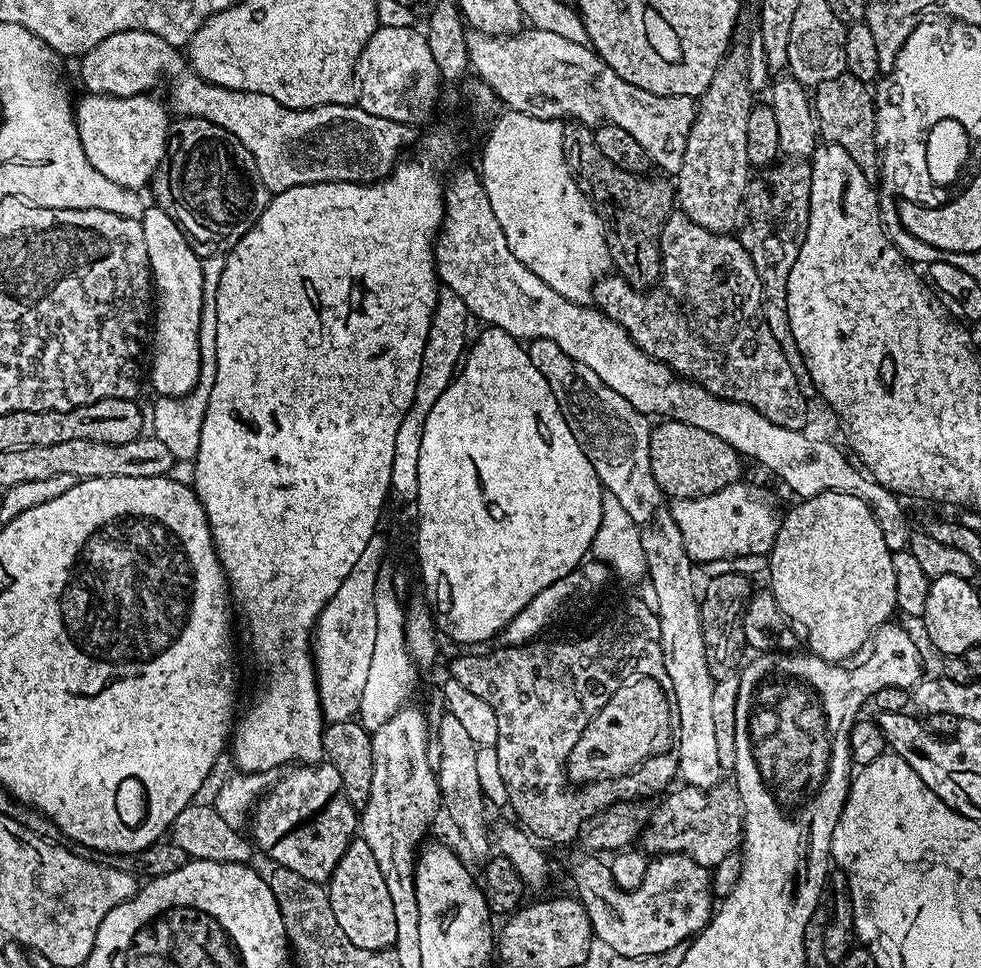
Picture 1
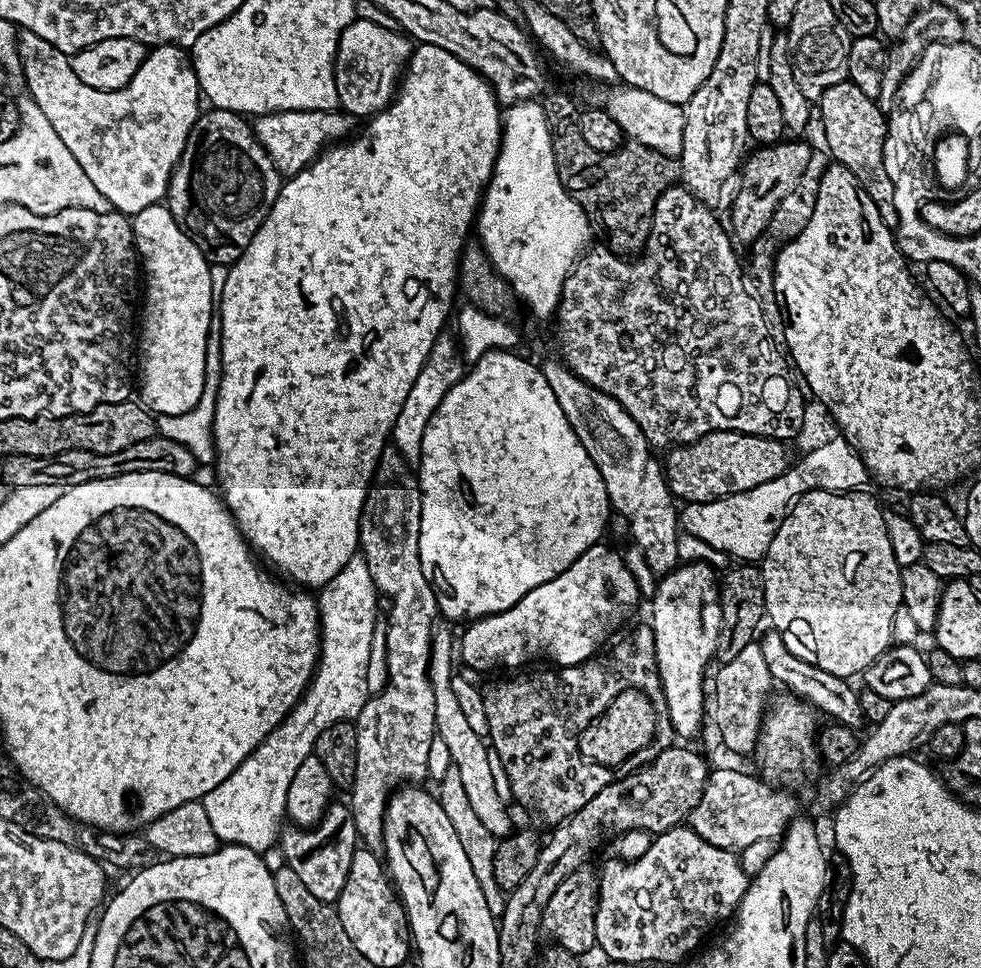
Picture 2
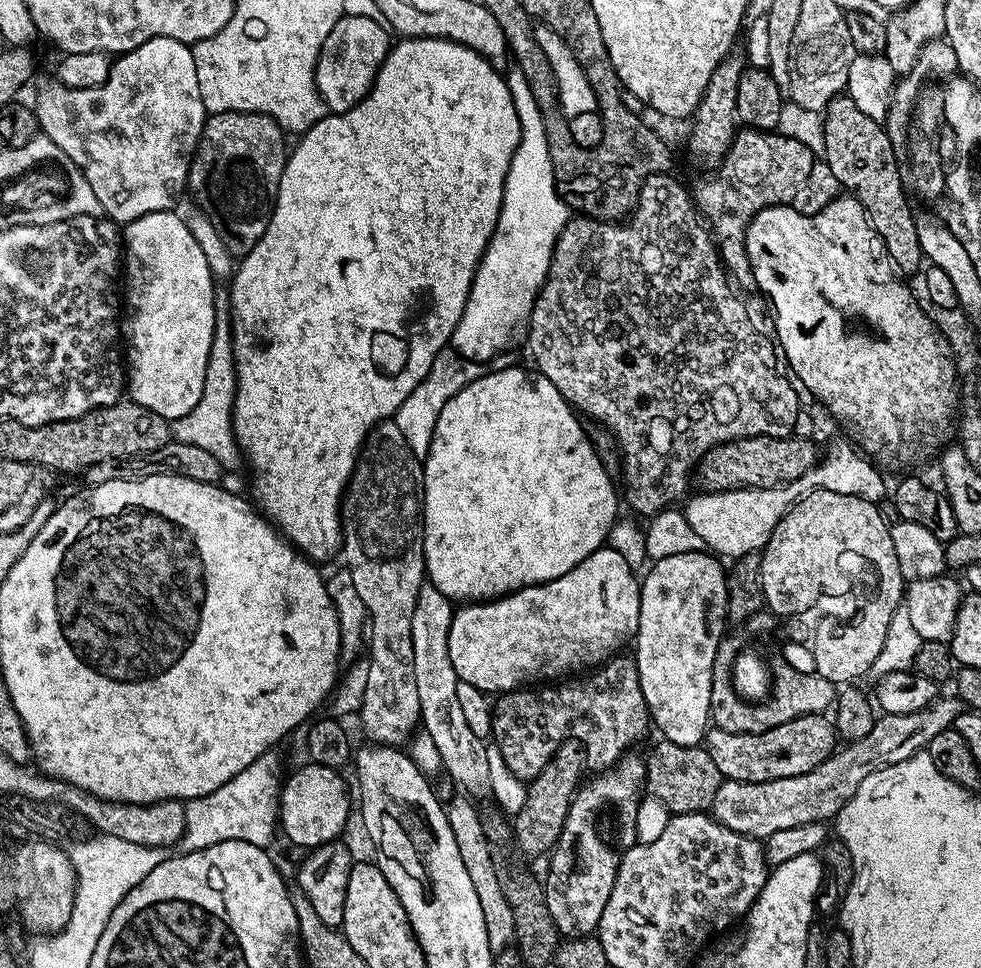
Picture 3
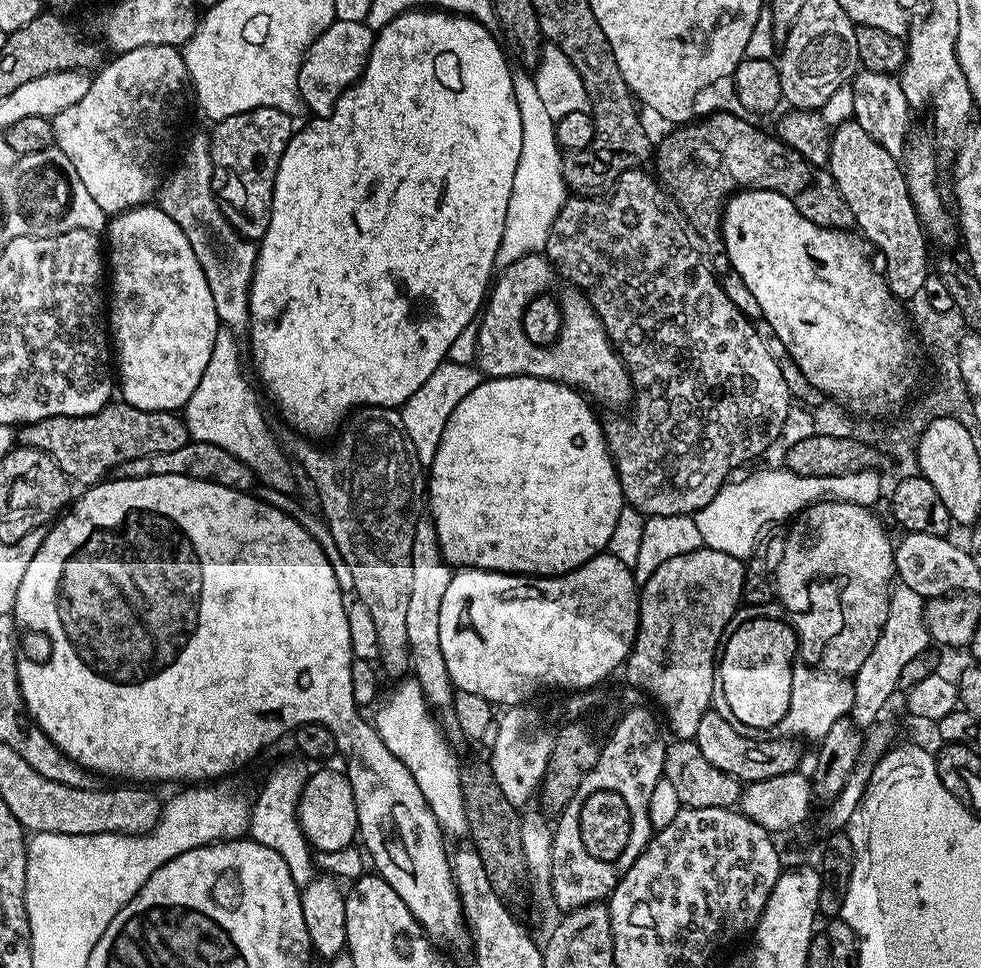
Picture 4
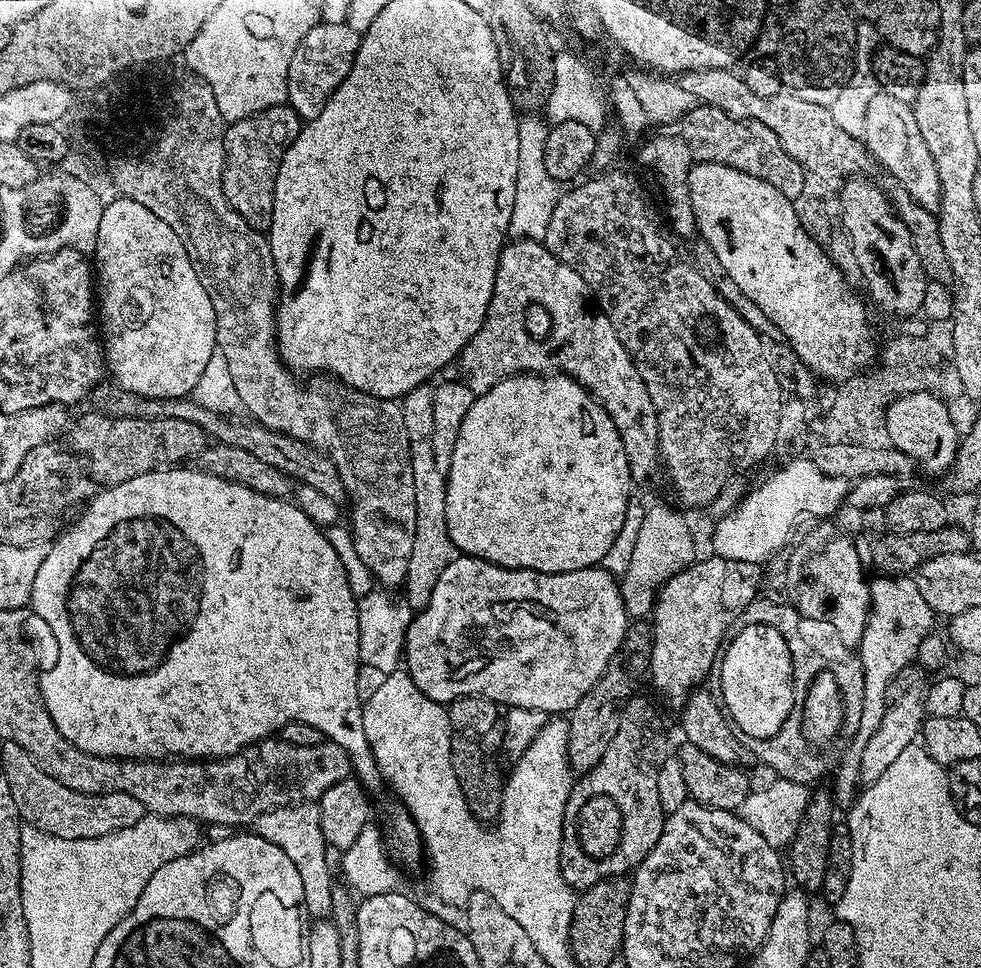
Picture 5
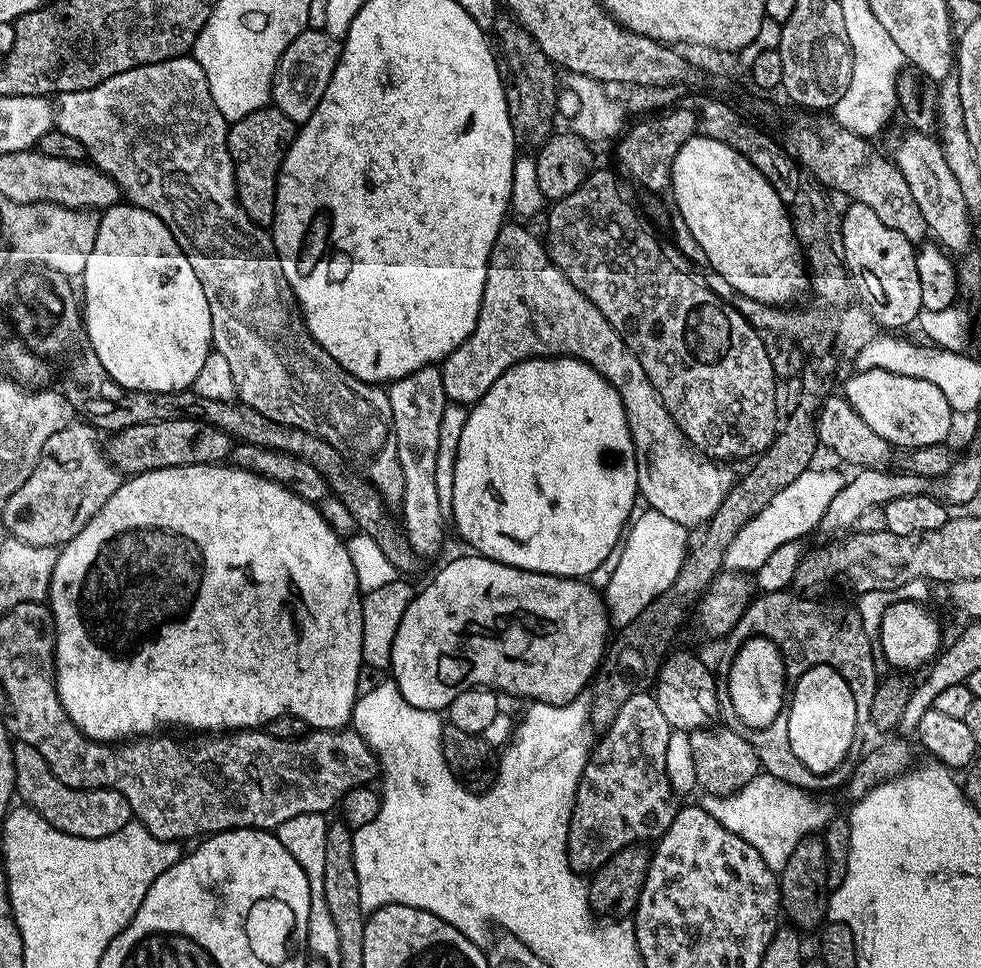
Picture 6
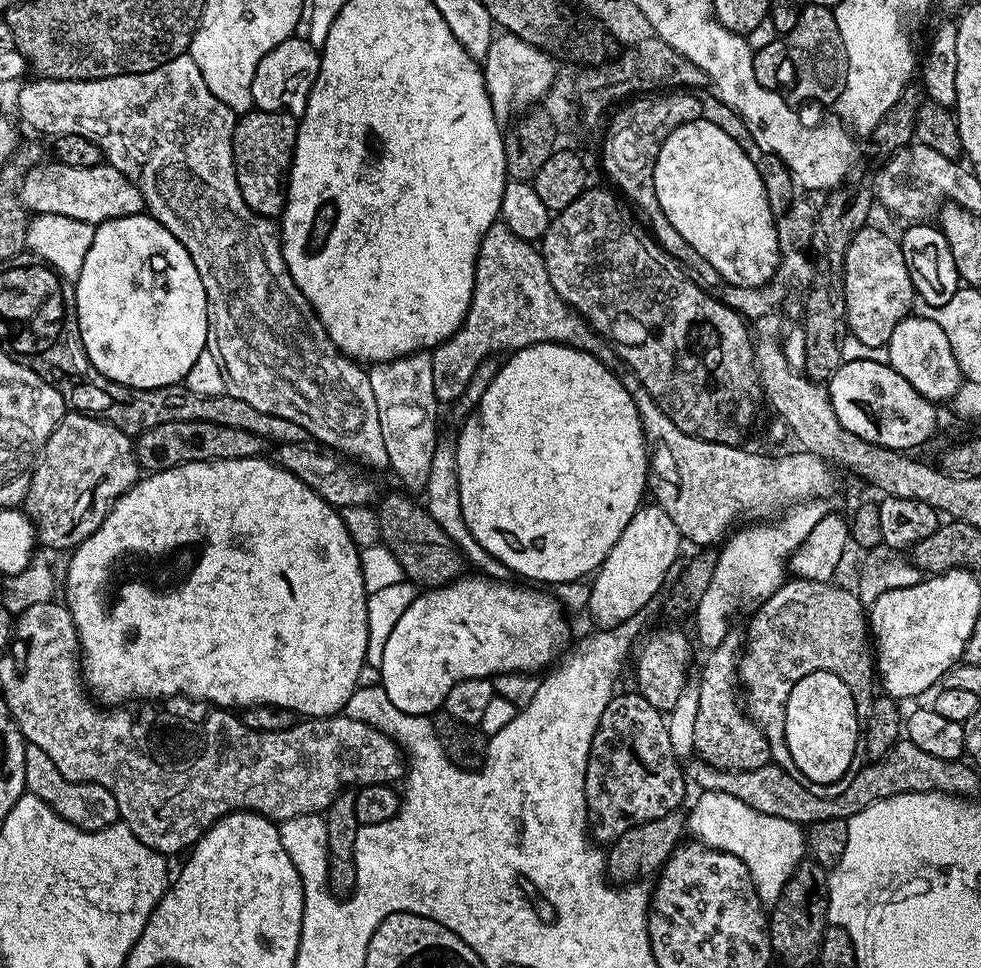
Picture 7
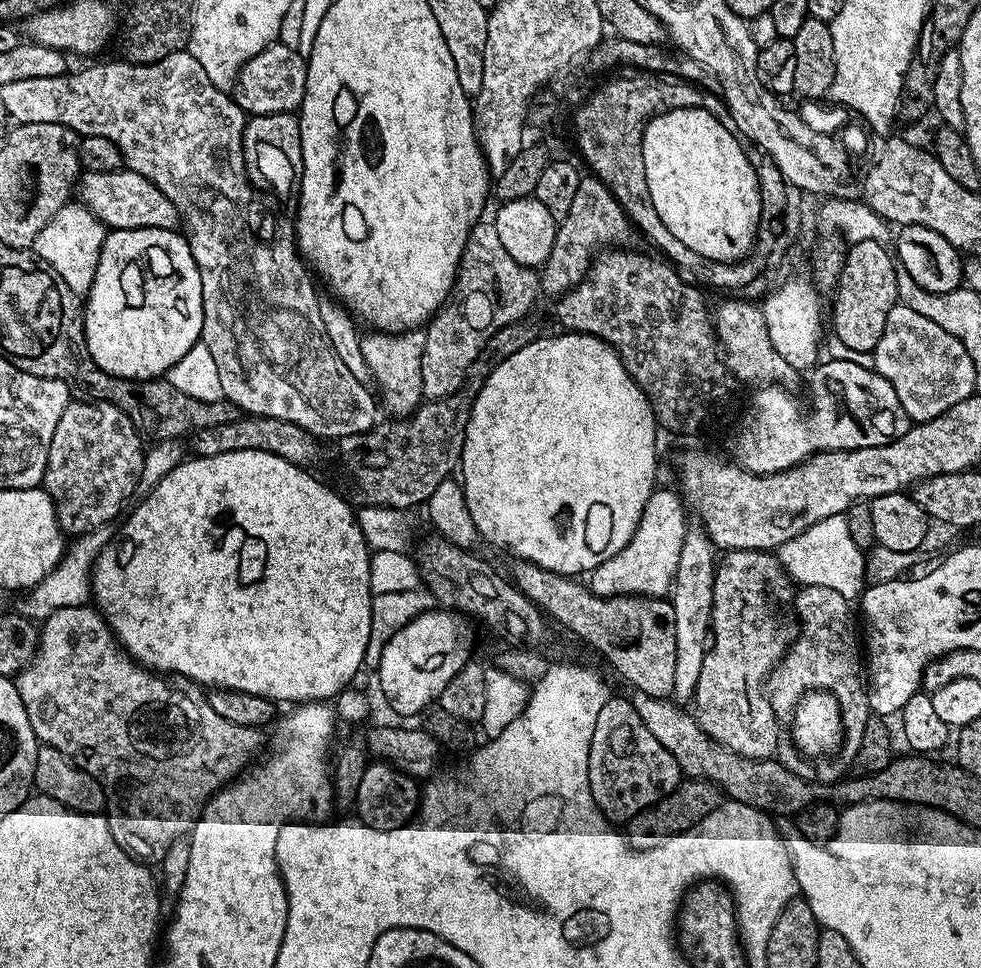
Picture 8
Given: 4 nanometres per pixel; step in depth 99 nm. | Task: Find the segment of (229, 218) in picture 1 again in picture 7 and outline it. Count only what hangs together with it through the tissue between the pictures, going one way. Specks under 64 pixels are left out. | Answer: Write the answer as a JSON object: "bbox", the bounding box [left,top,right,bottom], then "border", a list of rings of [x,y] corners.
{"bbox":[232,110,297,218],"border":[[[253,110],[245,112],[237,119],[236,129],[232,135],[232,153],[234,154],[234,166],[238,186],[242,190],[242,198],[250,210],[254,210],[259,216],[276,218],[283,213],[286,199],[286,177],[292,163],[292,151],[296,149],[297,117],[289,112],[261,112]]]}

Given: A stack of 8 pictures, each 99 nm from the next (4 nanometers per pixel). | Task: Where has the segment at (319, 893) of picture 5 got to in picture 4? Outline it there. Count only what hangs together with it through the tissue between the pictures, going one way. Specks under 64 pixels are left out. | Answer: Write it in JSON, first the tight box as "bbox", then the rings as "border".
{"bbox":[247,759,314,890],"border":[[[295,759],[284,760],[281,764],[274,765],[272,773],[261,786],[256,800],[254,796],[250,804],[252,814],[248,819],[247,835],[262,846],[270,846],[270,850],[274,850],[274,854],[278,854],[282,862],[286,862],[286,867],[290,870],[290,878],[294,878],[296,887],[303,890],[314,879],[314,871],[312,872],[314,849],[305,838],[298,818],[298,806],[302,798],[302,790],[310,775],[310,768],[303,759]]]}

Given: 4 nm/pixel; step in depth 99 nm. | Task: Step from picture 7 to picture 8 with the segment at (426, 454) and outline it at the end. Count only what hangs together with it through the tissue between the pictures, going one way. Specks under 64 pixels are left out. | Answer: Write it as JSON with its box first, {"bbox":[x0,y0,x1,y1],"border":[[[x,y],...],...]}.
{"bbox":[361,330,424,418],"border":[[[409,330],[407,332],[369,331],[361,335],[362,358],[370,370],[374,384],[380,387],[378,400],[384,408],[396,418],[407,418],[420,407],[424,391],[422,390],[422,350],[424,349],[424,332]]]}

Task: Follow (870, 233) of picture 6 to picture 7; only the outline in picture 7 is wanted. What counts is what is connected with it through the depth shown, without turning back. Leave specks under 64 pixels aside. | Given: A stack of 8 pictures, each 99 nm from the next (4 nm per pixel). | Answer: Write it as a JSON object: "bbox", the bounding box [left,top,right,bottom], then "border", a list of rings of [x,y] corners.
{"bbox":[845,227,914,350],"border":[[[872,227],[858,230],[845,252],[845,318],[849,333],[871,350],[877,350],[887,345],[894,326],[909,315],[914,304],[914,289],[899,239]]]}

